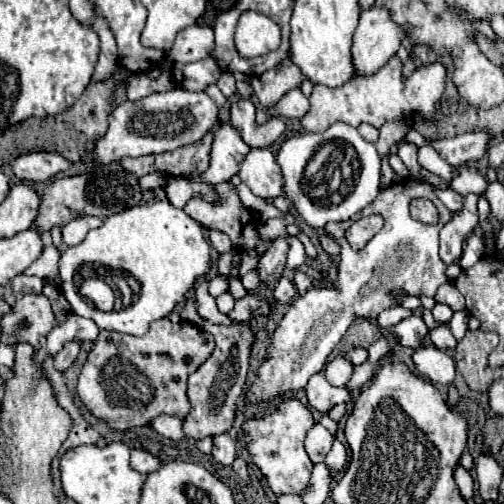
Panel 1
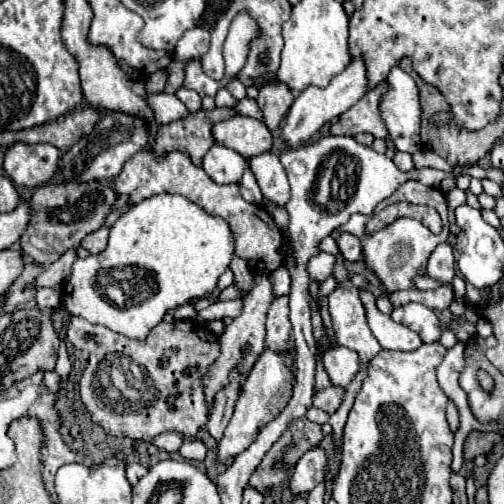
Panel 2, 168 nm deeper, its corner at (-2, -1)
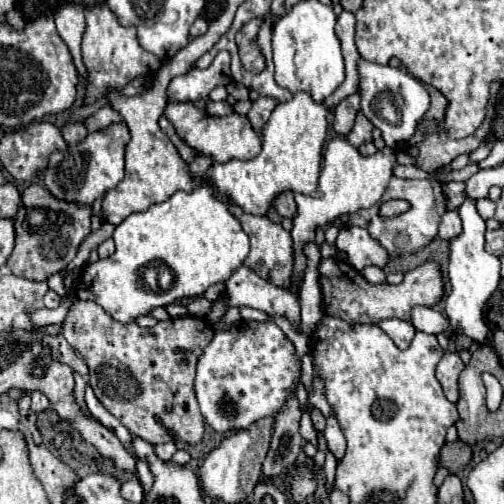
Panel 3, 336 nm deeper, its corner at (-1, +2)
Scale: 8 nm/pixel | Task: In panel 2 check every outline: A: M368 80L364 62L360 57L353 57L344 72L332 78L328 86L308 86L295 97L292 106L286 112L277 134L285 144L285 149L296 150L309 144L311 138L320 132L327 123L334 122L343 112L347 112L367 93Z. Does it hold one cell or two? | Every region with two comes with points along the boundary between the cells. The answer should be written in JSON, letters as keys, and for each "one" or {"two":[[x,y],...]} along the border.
{"A":"one"}

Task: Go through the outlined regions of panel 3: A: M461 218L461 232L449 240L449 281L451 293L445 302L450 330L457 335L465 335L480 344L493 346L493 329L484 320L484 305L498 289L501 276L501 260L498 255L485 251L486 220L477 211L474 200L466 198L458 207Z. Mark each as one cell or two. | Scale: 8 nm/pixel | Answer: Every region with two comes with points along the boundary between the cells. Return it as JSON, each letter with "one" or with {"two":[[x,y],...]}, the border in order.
{"A":"one"}

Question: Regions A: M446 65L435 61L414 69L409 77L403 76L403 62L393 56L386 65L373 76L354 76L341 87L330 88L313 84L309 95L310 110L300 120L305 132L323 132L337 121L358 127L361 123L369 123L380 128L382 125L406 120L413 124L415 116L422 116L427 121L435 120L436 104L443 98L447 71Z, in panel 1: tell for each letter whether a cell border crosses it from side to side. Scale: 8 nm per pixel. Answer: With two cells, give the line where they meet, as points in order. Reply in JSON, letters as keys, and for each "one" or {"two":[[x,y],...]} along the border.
{"A":"one"}

